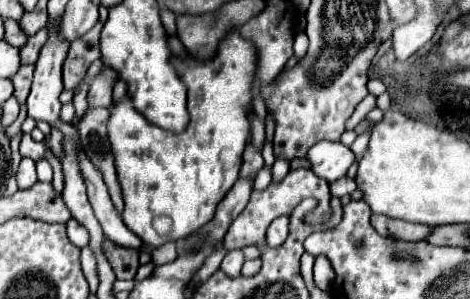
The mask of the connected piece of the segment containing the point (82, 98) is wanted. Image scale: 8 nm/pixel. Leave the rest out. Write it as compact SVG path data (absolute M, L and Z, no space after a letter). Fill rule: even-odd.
M84 85L80 91L76 91L76 95L74 95L74 107L76 107L76 115L74 115L74 119L72 119L72 123L70 125L78 125L78 119L80 117L84 117L84 113L86 113L86 109L88 109L88 103L86 103L86 93L88 93L88 85Z

